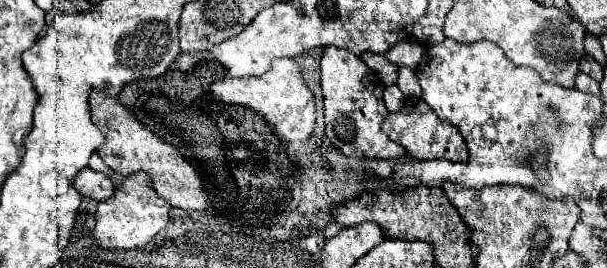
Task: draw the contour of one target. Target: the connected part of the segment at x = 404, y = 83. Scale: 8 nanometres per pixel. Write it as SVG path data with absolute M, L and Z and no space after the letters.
M402 67L398 70L398 84L396 84L405 97L410 98L422 96L422 90L416 75L416 72L410 68Z

